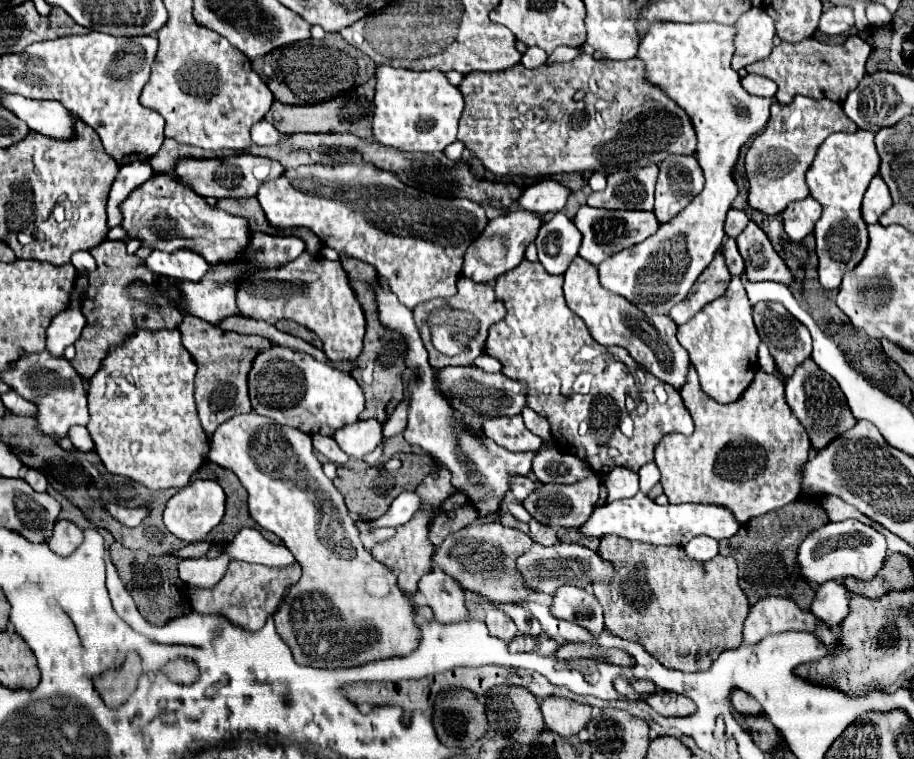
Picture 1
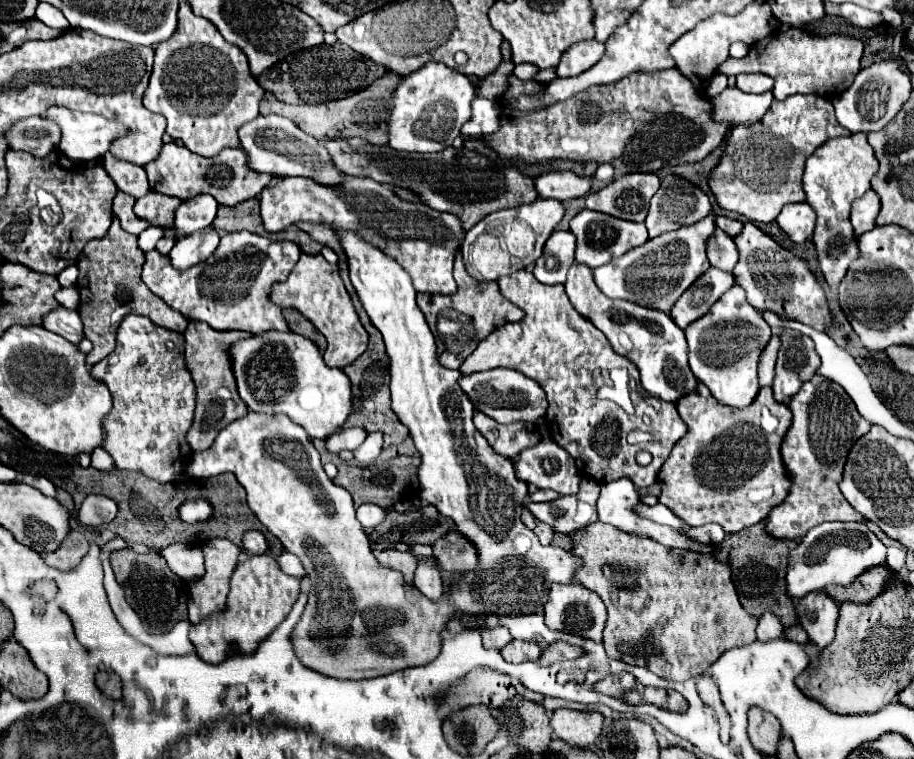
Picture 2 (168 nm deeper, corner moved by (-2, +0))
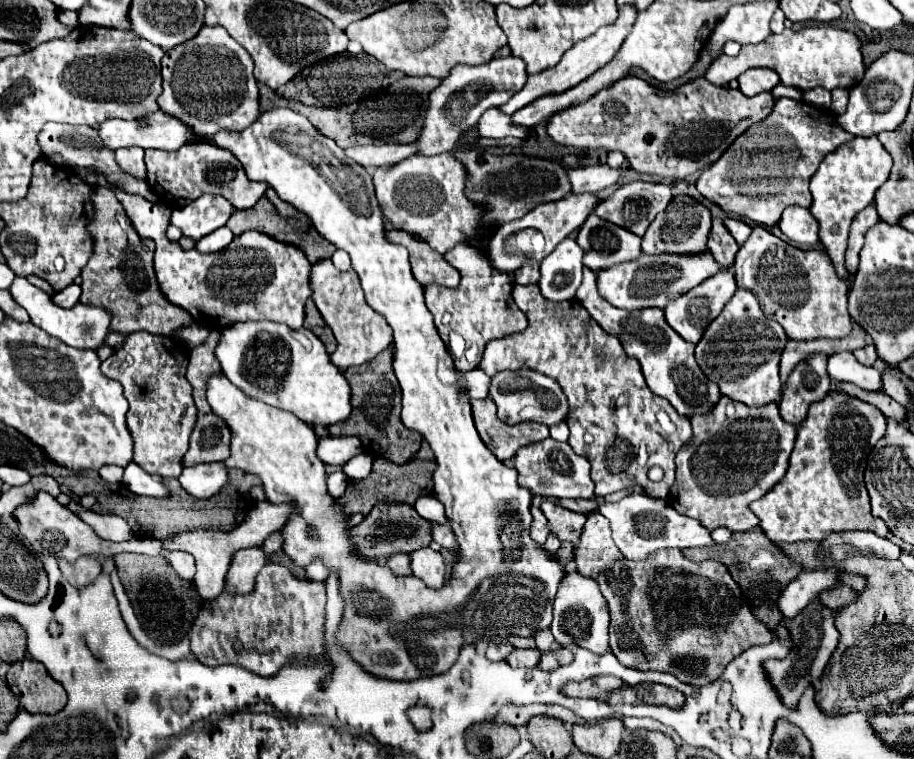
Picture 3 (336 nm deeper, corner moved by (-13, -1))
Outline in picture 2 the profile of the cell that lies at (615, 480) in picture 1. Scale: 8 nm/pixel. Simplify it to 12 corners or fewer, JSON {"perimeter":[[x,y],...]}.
{"perimeter":[[629,478],[601,486],[599,520],[633,536],[649,536],[669,548],[709,554],[663,524],[641,518],[635,484]]}

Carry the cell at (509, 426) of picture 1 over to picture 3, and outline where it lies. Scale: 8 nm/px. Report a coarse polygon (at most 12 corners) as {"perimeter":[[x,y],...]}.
{"perimeter":[[490,399],[474,401],[482,441],[500,461],[550,437],[528,421],[504,425]]}

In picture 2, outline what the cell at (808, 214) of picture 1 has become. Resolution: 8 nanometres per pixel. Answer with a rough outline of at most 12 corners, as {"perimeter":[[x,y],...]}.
{"perimeter":[[807,202],[787,204],[777,224],[795,244],[813,236]]}

